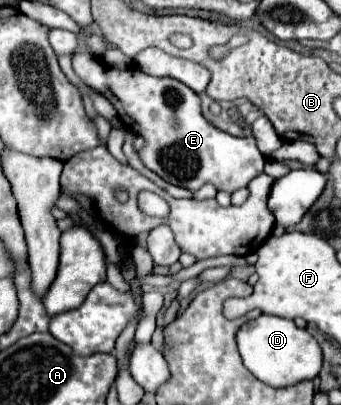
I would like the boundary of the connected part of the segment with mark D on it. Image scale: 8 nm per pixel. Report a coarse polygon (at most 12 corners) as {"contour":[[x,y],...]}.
{"contour":[[290,319],[238,329],[246,369],[270,387],[312,381],[320,345]]}

